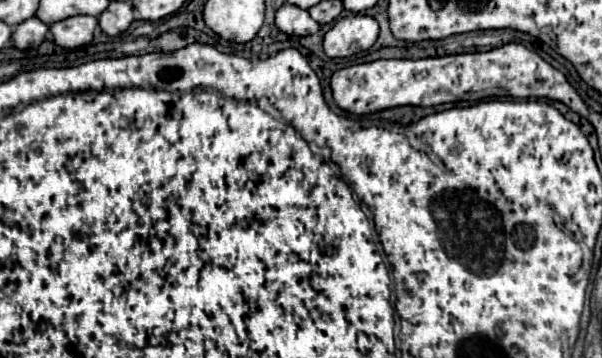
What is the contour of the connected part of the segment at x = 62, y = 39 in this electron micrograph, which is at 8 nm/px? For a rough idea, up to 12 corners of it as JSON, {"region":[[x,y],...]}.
{"region":[[75,16],[51,24],[57,46],[91,42],[97,18]]}

